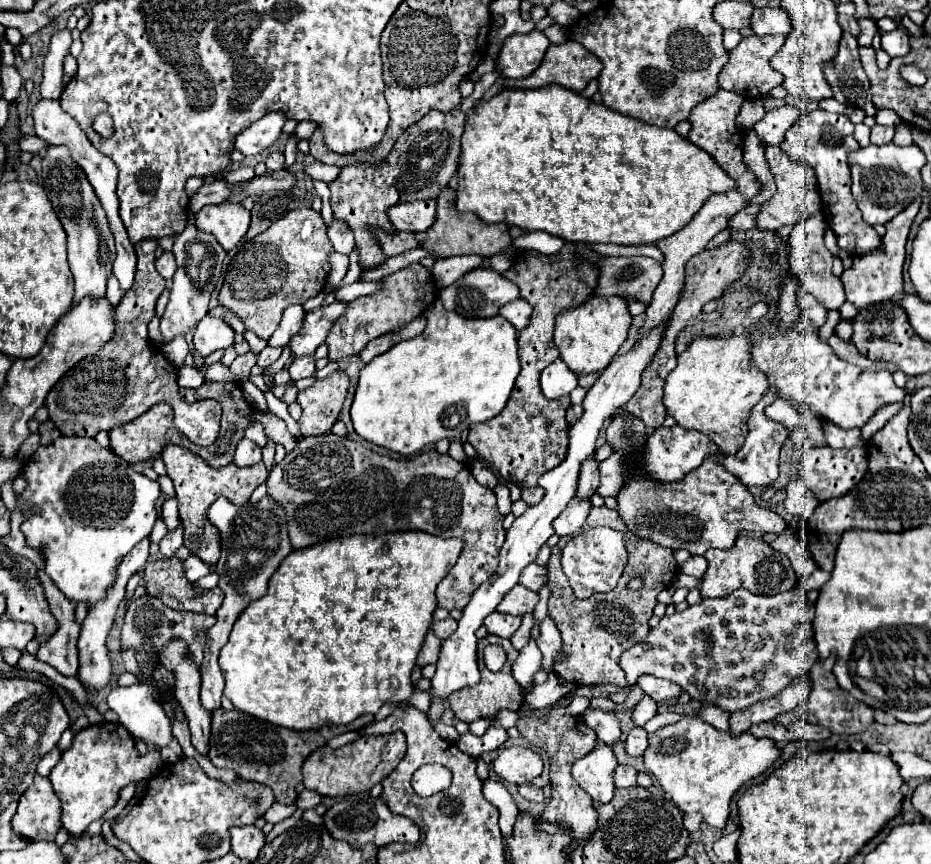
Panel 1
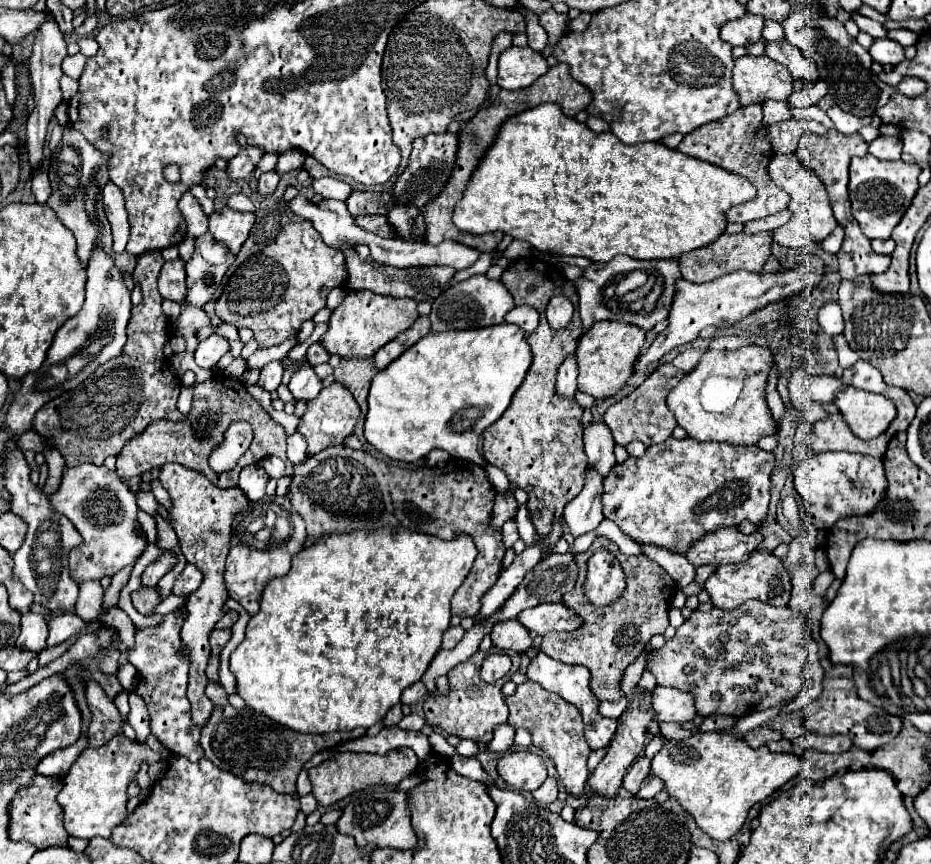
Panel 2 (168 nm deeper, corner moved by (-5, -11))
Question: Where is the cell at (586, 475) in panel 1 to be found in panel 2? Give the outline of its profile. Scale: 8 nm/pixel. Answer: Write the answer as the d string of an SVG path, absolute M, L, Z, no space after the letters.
M591 423L585 427L583 433L585 441L585 455L589 457L589 467L599 471L601 475L607 475L615 467L615 455L613 455L613 435L609 433L609 427L599 423Z

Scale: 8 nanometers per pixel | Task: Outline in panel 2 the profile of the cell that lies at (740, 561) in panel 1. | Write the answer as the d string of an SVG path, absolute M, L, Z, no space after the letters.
M753 551L749 559L741 565L721 565L707 581L705 581L705 591L711 597L711 603L719 609L735 609L743 605L749 599L759 599L775 607L785 607L789 603L791 595L791 579L775 555L769 551Z

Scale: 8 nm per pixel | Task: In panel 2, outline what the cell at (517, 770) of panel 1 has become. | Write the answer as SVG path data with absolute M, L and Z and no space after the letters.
M531 751L505 753L497 763L497 771L515 791L535 791L547 779L543 757Z

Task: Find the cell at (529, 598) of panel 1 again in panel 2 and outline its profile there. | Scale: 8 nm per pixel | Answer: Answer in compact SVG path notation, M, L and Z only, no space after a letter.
M543 603L519 613L517 621L533 635L545 635L549 631L573 631L583 625L581 617L563 603Z

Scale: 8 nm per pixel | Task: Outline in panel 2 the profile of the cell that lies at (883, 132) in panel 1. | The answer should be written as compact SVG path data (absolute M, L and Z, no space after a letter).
M879 135L869 143L869 153L877 159L901 159L901 149L903 141L895 135Z

